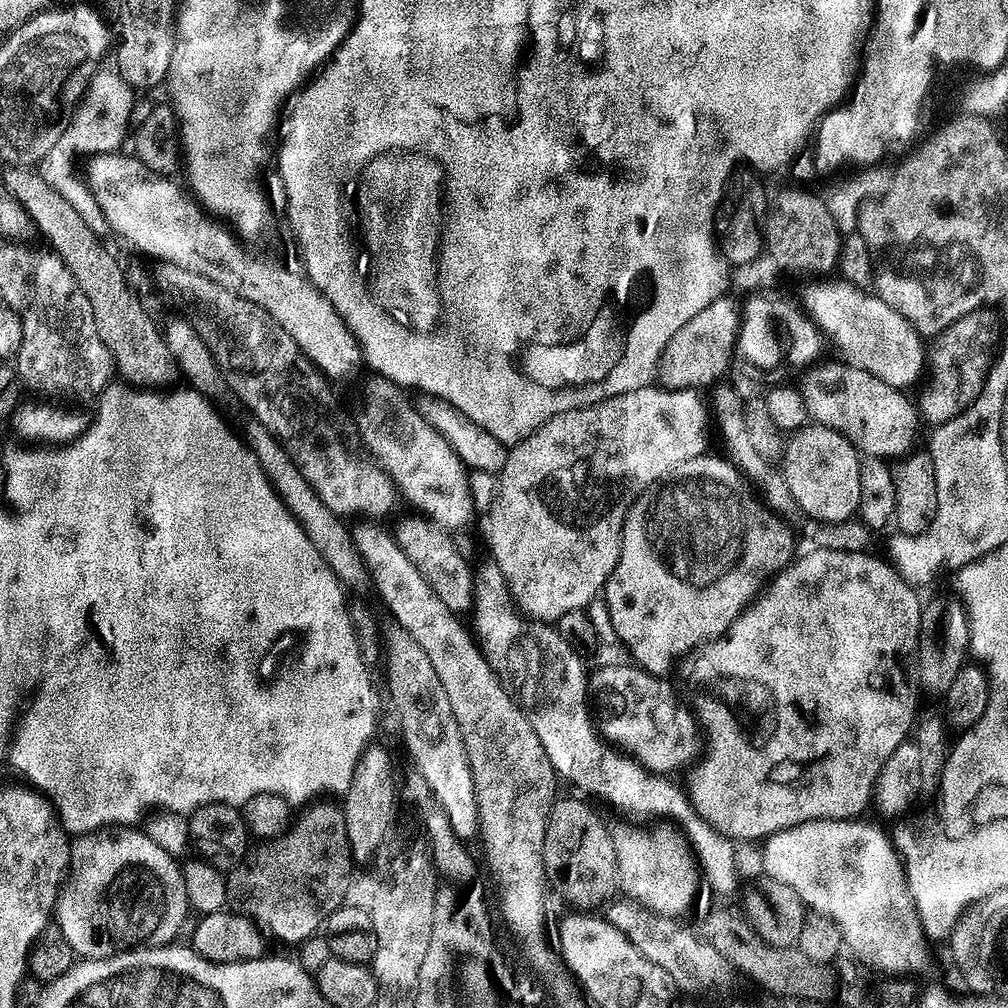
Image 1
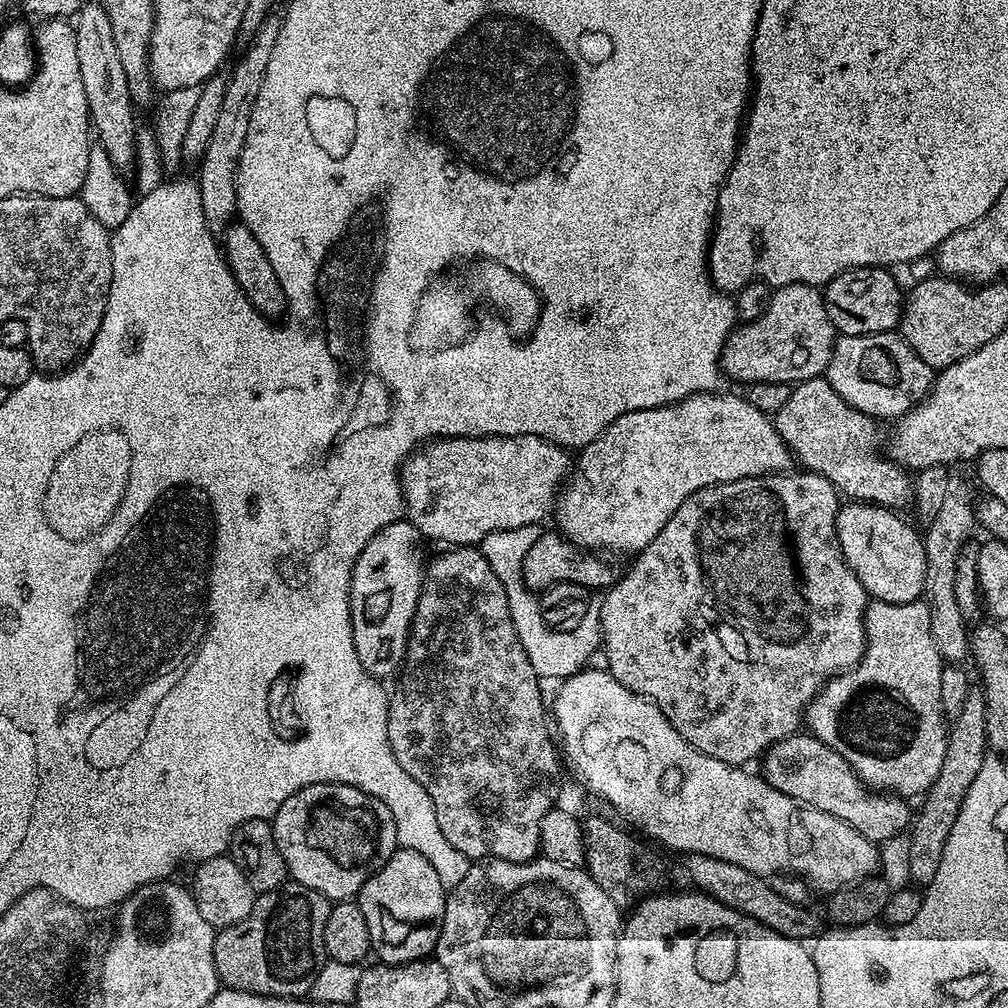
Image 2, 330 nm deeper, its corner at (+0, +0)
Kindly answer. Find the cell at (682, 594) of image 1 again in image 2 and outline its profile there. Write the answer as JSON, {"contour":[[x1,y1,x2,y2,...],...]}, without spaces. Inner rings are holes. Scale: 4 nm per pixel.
{"contour":[[807,470,789,471,787,474,747,476,741,480,731,480,725,484,715,484,698,490,662,526,662,530,635,557,632,569,621,575,611,588,603,593,601,612,602,652,608,655,607,671,626,690,648,700,662,710,662,714,699,752,710,758,718,758,727,764,748,766,751,760,759,761,764,753,779,740,797,735,802,728,802,717,808,704,817,692,832,679,853,668,862,658,866,637,864,634,864,610,870,597,864,591,862,582,850,570,836,533,836,519,842,507,841,497,836,487,819,472]]}

